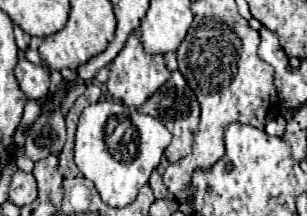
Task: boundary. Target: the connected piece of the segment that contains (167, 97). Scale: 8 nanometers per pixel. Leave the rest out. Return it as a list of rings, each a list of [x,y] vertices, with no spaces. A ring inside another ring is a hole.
[[[179,70],[171,72],[169,80],[139,110],[143,114],[151,114],[153,118],[161,120],[169,128],[169,132],[173,134],[173,140],[165,150],[165,156],[167,156],[169,162],[177,162],[179,158],[191,154],[193,134],[197,132],[197,126],[199,126],[199,102],[197,102],[193,90],[187,86],[187,82],[185,82],[185,78]]]

